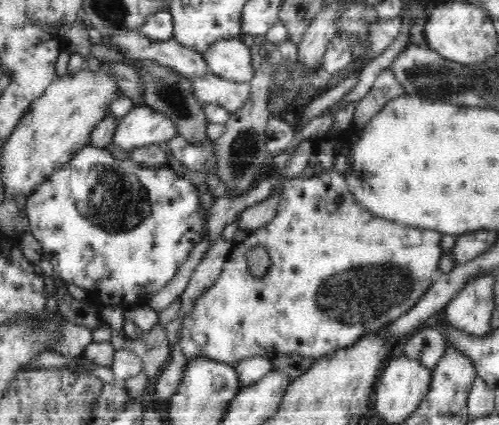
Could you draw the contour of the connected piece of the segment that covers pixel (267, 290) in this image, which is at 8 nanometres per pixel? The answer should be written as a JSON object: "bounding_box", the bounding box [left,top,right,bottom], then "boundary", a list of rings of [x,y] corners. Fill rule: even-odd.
{"bounding_box":[180,170,443,365],"boundary":[[[337,170],[323,172],[319,177],[307,177],[307,179],[297,178],[285,180],[281,183],[281,201],[277,208],[277,213],[273,219],[263,227],[256,229],[250,234],[247,233],[245,240],[233,249],[232,254],[225,258],[219,277],[213,282],[194,301],[191,313],[187,313],[185,321],[180,331],[180,351],[187,357],[209,358],[215,362],[223,362],[235,365],[247,357],[265,357],[271,360],[273,357],[283,353],[297,353],[303,357],[318,358],[330,354],[333,350],[348,349],[349,346],[355,346],[361,338],[368,337],[369,334],[375,334],[377,330],[383,330],[385,326],[397,321],[403,313],[407,313],[419,298],[429,289],[433,271],[437,269],[439,257],[443,253],[441,249],[442,233],[435,230],[421,229],[418,227],[402,226],[399,223],[385,221],[385,218],[373,218],[361,206],[354,201],[353,195],[349,193],[344,175]],[[253,247],[264,247],[267,249],[271,265],[260,278],[253,275],[247,268],[247,251]]]}

